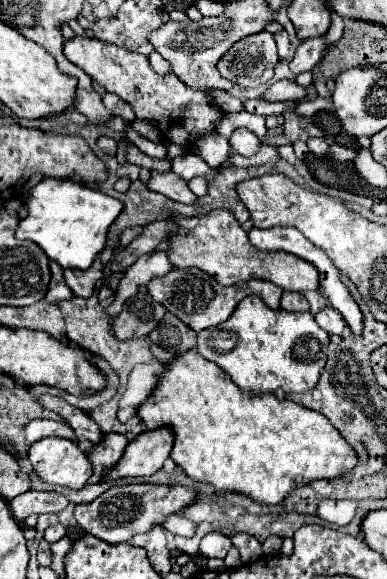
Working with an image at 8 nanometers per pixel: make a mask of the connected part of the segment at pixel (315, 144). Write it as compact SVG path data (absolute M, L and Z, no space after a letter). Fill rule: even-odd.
M309 138L309 140L307 140L307 146L309 146L309 150L311 150L313 154L317 154L317 156L325 156L327 150L329 150L329 144L327 144L323 138Z

